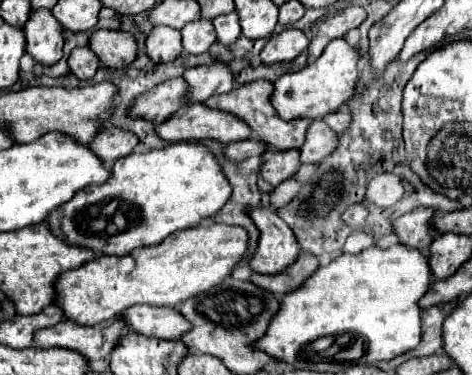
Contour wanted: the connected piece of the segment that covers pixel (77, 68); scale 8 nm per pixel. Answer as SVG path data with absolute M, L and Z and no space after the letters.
M75 48L69 56L69 68L79 80L91 80L99 68L99 60L89 48Z

